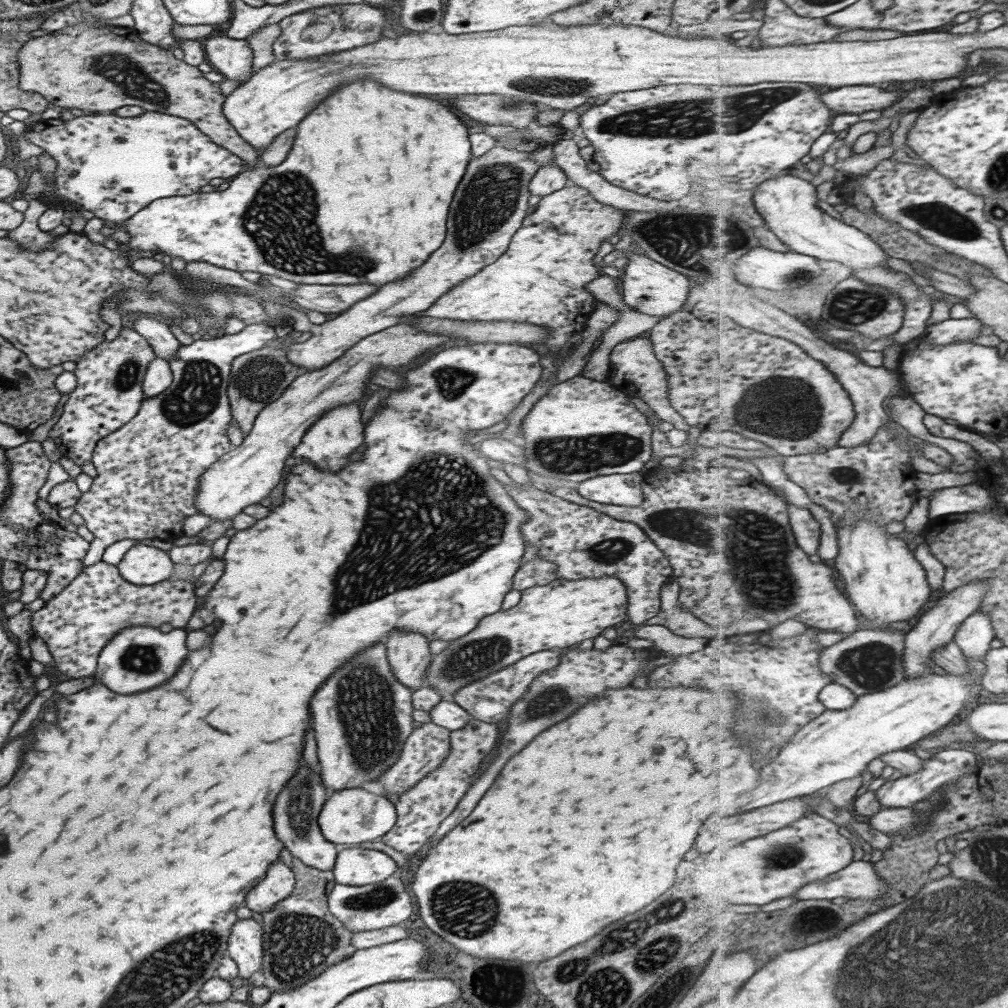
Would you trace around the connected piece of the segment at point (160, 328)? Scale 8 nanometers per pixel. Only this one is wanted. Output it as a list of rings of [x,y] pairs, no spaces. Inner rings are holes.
[[[151,315],[135,316],[132,329],[151,346],[155,357],[167,362],[175,358],[180,344],[167,328],[166,322]]]

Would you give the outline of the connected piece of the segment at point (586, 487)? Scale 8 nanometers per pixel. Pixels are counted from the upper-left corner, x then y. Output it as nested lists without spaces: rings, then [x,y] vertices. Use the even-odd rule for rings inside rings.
[[[641,472],[629,474],[606,474],[582,480],[577,486],[577,494],[587,500],[619,506],[637,506],[642,499]]]

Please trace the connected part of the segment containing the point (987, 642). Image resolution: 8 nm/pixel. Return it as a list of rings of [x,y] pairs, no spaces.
[[[975,611],[956,632],[954,639],[963,649],[964,655],[973,661],[985,661],[991,649],[991,642],[996,638],[991,615],[985,611]]]

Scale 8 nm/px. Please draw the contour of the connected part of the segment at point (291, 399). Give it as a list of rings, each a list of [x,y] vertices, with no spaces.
[[[403,322],[359,340],[327,366],[296,376],[279,398],[259,411],[241,444],[232,447],[199,476],[194,498],[197,513],[209,516],[211,522],[227,520],[239,514],[245,506],[258,503],[281,480],[285,460],[301,442],[305,431],[333,406],[358,402],[363,398],[366,395],[363,390],[376,366],[387,366],[392,370],[397,366],[413,365],[419,356],[431,348],[441,346],[441,343],[443,346],[463,346],[469,342],[449,340],[447,336],[433,336],[417,330],[411,322]]]

